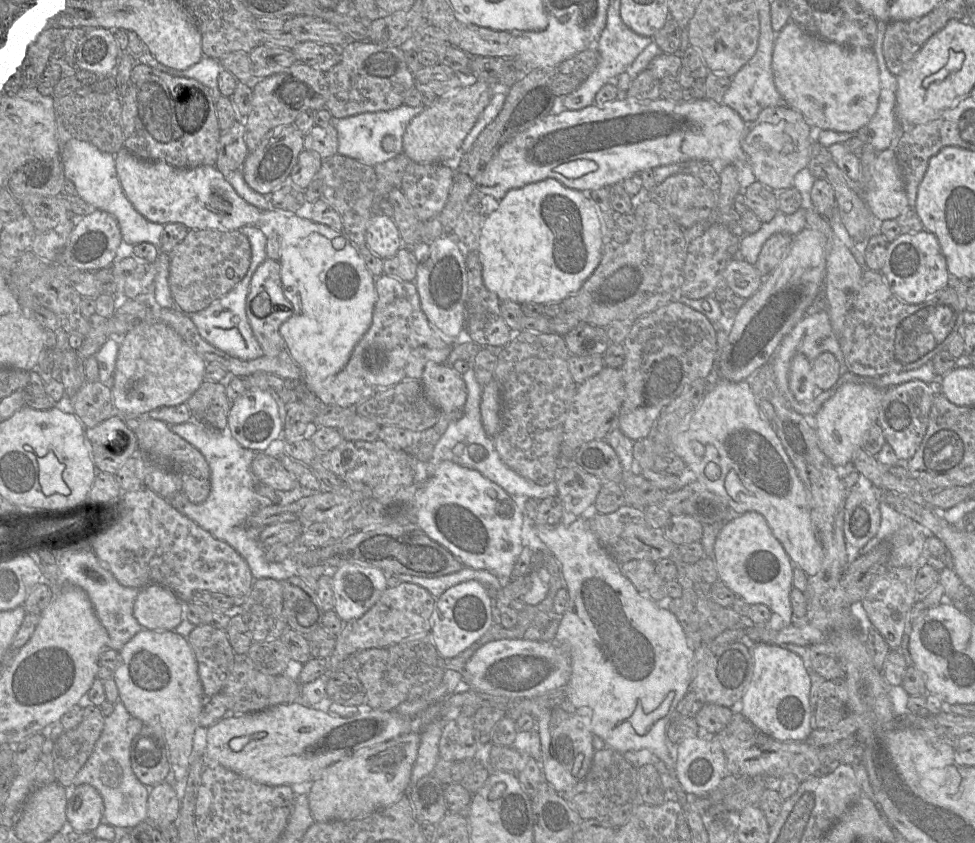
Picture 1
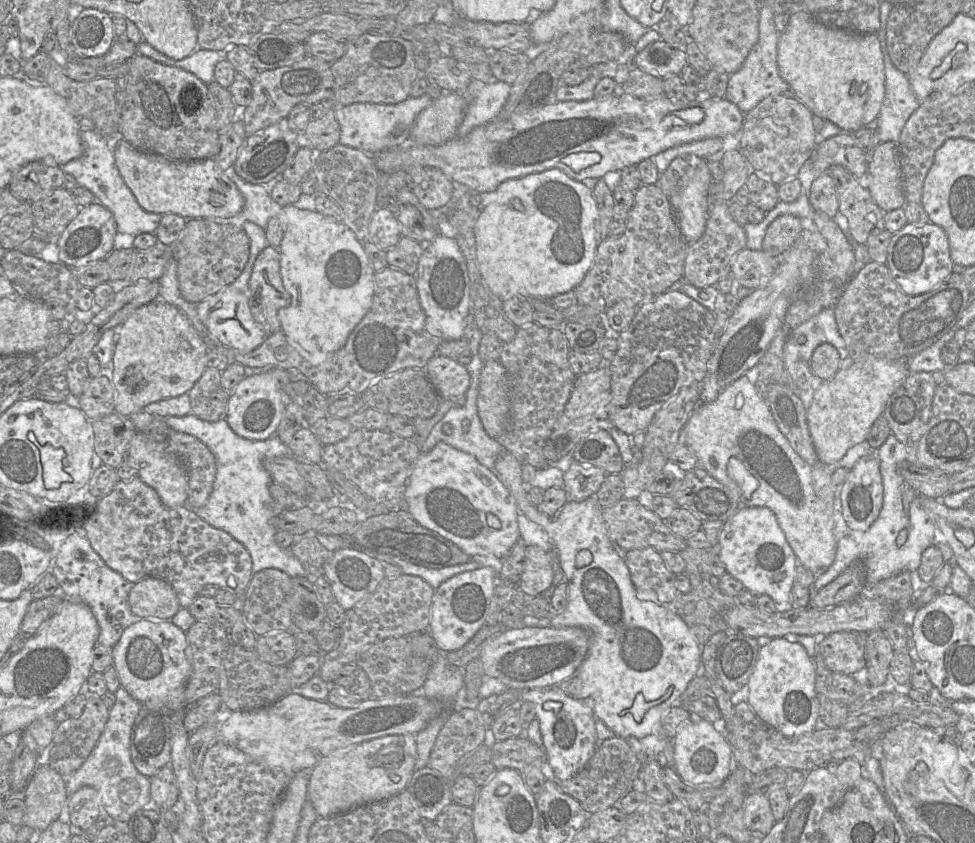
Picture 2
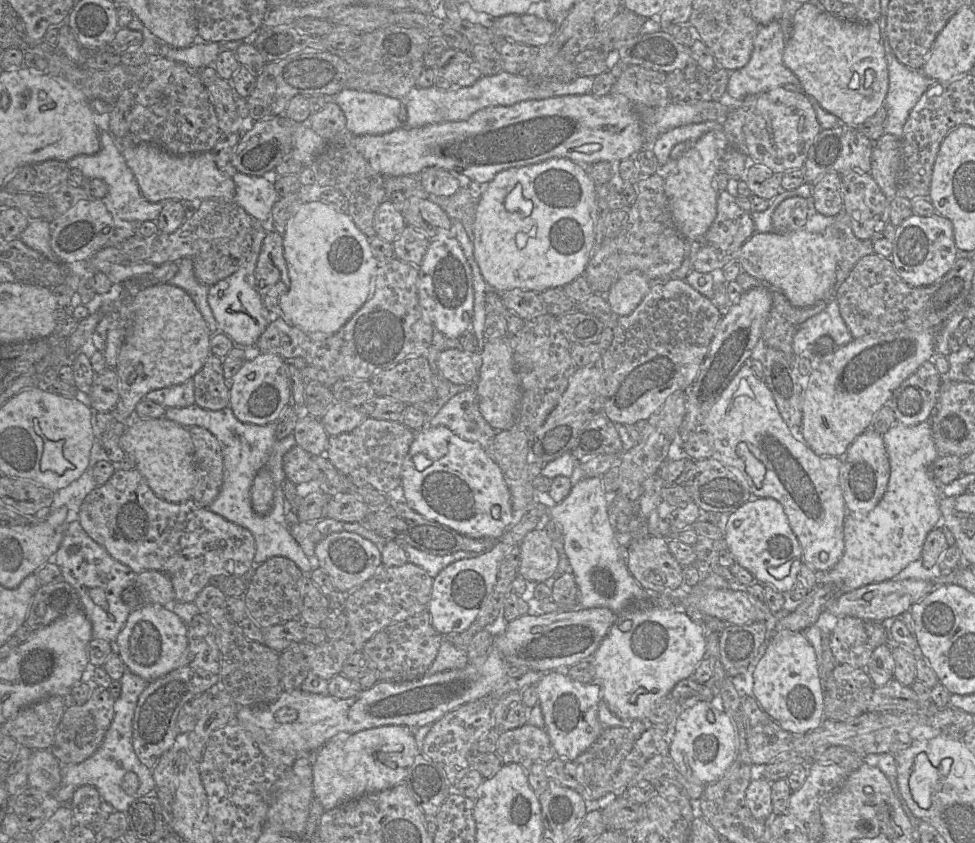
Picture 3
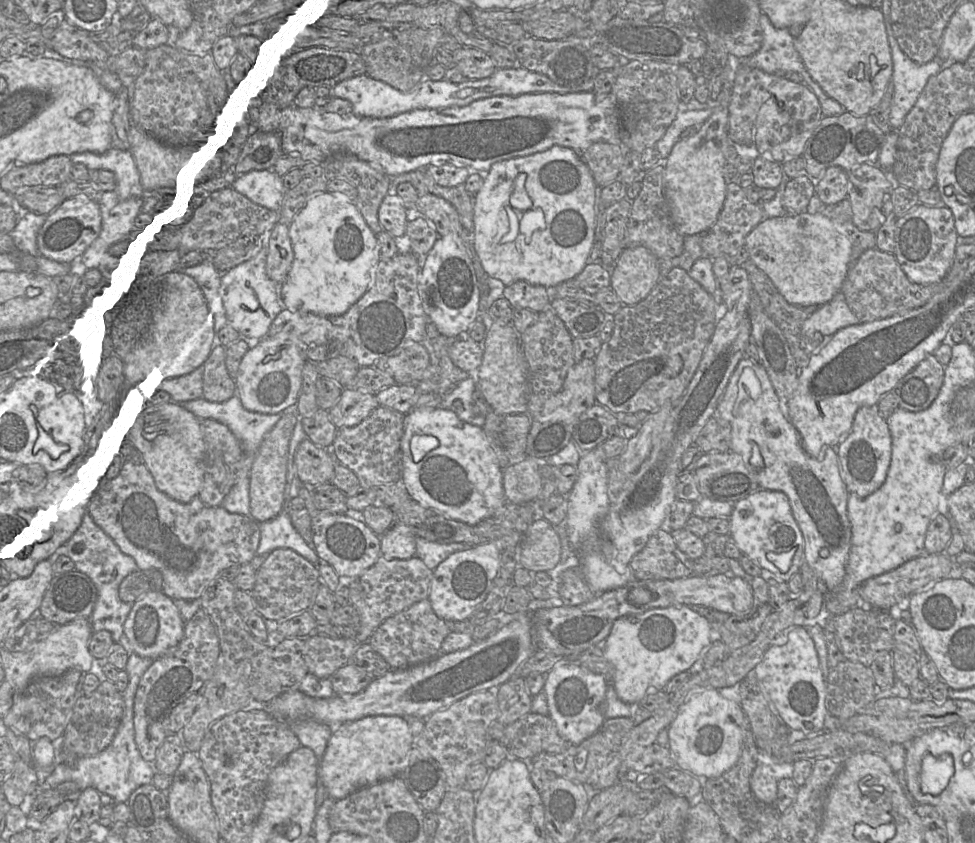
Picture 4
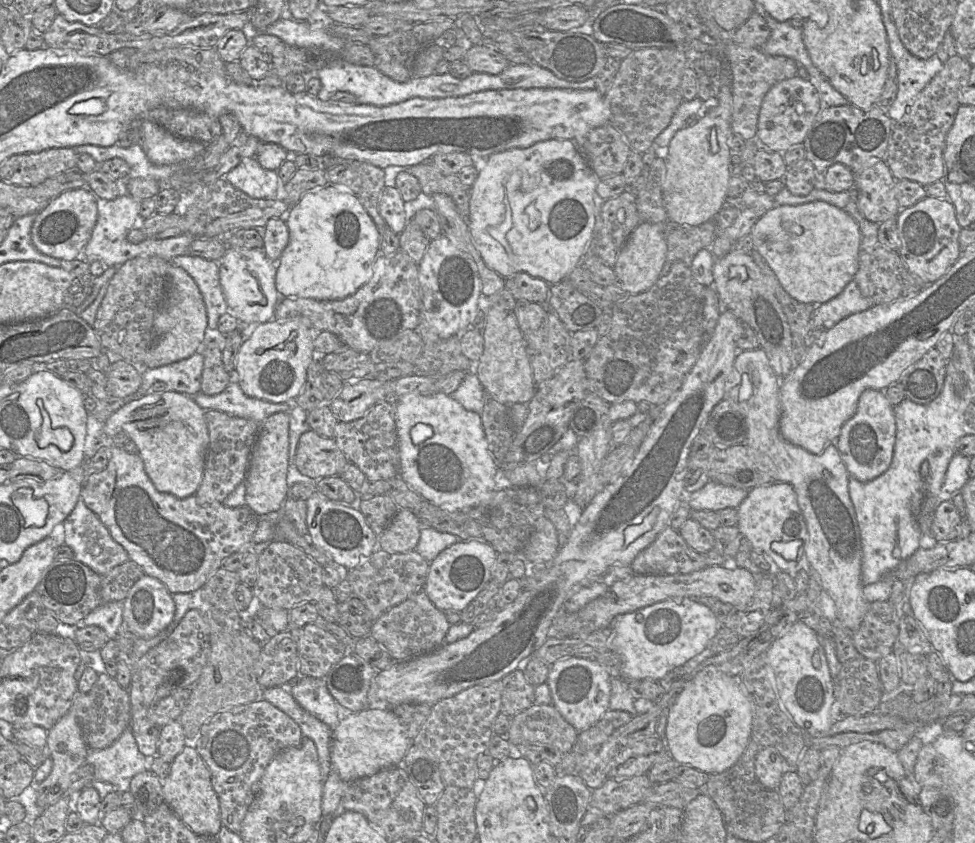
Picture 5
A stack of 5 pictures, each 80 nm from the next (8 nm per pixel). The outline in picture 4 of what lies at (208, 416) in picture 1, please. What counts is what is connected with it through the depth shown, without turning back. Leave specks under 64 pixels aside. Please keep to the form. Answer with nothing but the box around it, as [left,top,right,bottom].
[202,336,236,402]

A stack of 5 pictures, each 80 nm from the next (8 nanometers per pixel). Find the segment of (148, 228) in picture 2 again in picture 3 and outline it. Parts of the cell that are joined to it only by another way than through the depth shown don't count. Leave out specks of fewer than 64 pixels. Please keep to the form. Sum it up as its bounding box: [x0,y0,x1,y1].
[67,130,167,223]

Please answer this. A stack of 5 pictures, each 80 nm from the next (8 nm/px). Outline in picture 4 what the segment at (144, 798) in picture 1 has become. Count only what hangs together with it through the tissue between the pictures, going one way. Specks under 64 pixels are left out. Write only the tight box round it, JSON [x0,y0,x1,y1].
[39,652,154,803]

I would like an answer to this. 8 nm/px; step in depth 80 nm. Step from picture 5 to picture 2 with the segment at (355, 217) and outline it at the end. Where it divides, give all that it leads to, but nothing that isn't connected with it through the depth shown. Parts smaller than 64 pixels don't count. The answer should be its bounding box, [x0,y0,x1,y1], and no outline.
[278,205,375,365]

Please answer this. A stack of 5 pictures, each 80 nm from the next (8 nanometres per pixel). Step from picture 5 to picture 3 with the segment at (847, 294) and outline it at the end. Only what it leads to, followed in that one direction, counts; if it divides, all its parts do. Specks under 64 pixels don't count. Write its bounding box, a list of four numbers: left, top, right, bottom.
[792,298,853,357]

